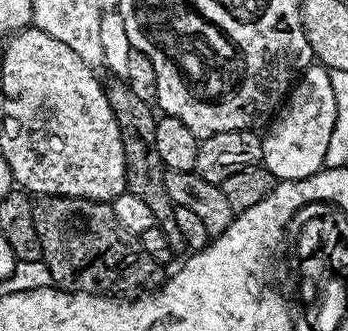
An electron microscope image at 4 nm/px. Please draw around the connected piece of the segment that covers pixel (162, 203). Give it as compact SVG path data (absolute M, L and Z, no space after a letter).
M113 77L109 81L110 83L104 84L105 95L115 113L115 121L119 125L119 137L123 141L125 190L134 194L135 197L139 197L139 200L151 209L156 226L161 227L172 248L184 248L185 242L179 233L179 225L175 225L175 213L173 212L175 205L165 188L166 169L163 161L159 161L159 153L155 150L155 125L158 116L150 104L139 101L139 97L135 97L135 93L124 79Z

